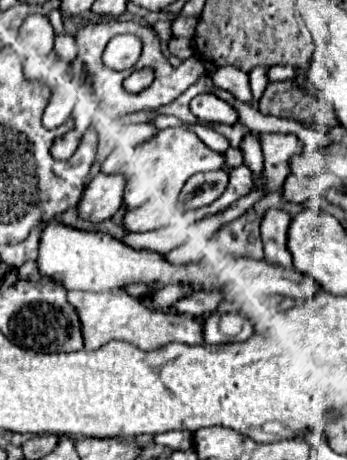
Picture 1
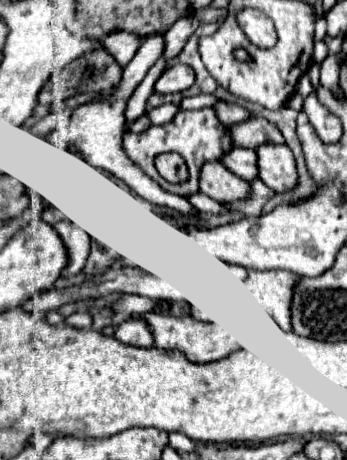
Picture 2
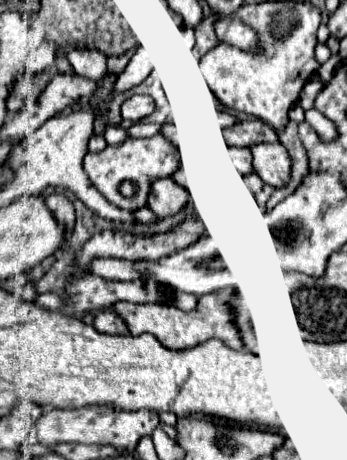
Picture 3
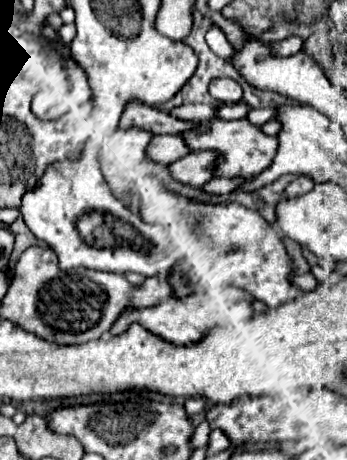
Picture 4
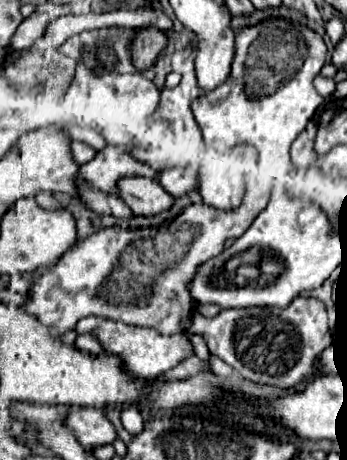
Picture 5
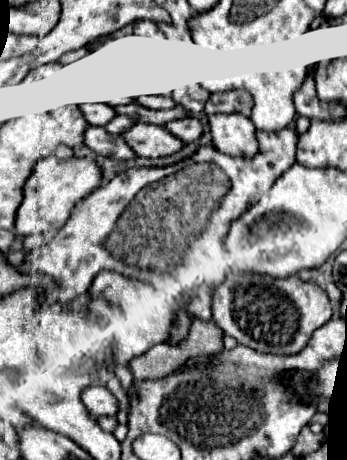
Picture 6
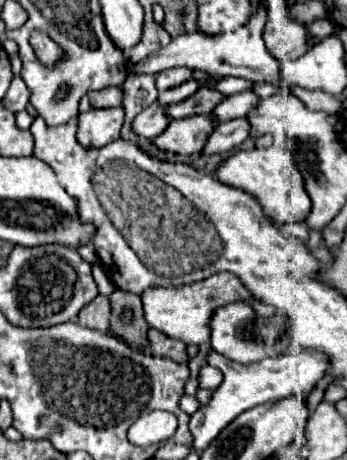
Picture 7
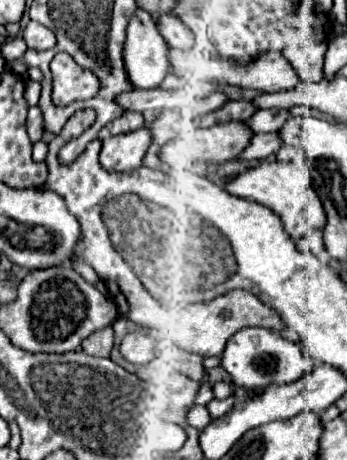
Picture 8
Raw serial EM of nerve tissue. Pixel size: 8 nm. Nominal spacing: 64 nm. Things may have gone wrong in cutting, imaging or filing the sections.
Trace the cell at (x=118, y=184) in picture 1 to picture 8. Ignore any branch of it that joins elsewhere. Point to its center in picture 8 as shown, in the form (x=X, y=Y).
(x=123, y=152)

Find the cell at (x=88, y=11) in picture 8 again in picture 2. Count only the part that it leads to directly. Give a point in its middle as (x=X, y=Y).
(x=272, y=76)

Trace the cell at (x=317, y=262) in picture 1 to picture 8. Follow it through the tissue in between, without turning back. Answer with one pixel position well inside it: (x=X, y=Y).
(x=286, y=189)

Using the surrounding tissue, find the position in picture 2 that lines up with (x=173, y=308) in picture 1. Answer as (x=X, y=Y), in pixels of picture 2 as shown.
(x=188, y=317)

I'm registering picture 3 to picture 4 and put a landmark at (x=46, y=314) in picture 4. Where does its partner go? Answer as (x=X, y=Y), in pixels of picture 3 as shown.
(x=339, y=320)

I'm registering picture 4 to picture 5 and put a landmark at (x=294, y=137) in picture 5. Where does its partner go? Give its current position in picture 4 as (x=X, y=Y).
(x=88, y=81)

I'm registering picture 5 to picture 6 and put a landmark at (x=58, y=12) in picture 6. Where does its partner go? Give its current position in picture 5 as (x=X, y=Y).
(x=64, y=92)

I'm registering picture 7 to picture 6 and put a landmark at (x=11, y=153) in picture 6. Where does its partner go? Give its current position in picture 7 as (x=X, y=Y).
(x=316, y=147)

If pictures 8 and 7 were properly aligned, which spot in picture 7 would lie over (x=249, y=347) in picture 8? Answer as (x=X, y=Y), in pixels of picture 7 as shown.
(x=238, y=329)

